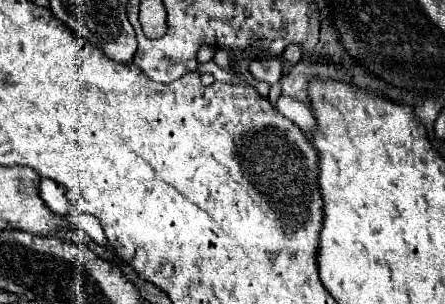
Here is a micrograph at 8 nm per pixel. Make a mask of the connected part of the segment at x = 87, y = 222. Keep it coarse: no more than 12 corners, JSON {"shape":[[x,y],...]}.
{"shape":[[69,215],[72,226],[83,229],[97,244],[115,252],[96,217]]}

